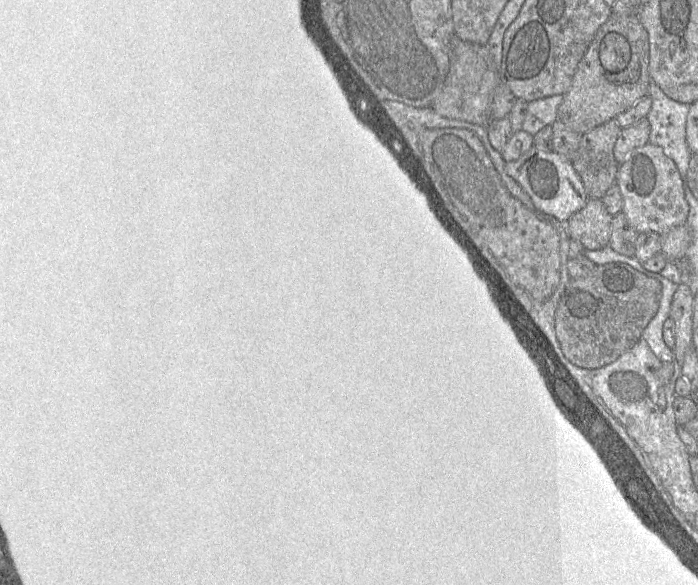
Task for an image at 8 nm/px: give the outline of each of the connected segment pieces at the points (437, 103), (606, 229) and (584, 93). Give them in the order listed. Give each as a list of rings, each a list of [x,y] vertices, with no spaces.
[[[485,48],[486,69],[480,87],[475,93],[464,93],[454,85],[445,84],[431,107],[439,115],[463,120],[469,123],[487,126],[492,119],[494,91],[500,82],[500,71],[497,71]]]
[[[588,198],[586,205],[567,221],[567,230],[570,238],[579,241],[585,249],[600,250],[609,245],[612,218],[602,199]]]
[[[611,15],[598,29],[578,64],[569,90],[558,108],[557,119],[584,134],[615,119],[648,96],[649,36],[638,15]]]

